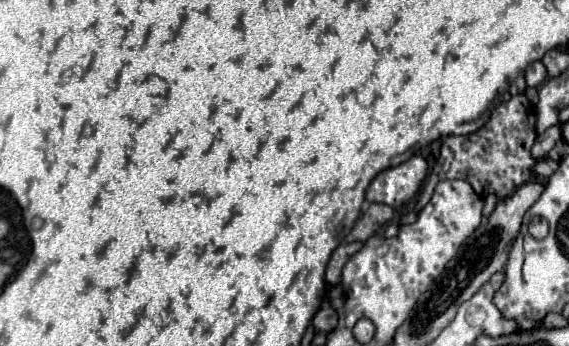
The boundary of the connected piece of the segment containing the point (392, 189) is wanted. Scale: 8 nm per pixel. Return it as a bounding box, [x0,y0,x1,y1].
[367,156,427,208]

